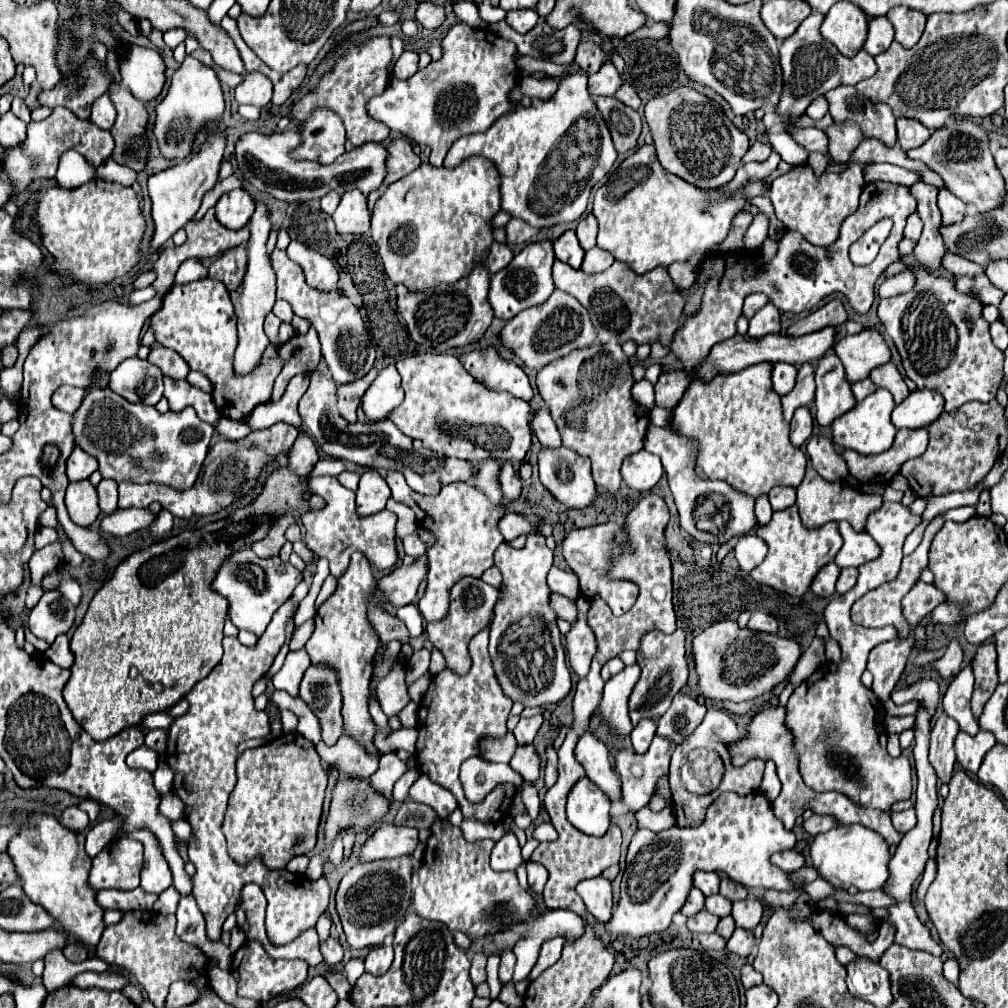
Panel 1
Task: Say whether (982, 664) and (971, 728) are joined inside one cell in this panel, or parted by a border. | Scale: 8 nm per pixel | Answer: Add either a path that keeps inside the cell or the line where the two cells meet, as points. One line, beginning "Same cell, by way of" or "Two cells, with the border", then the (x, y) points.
Two cells, with the border (972, 662), (972, 668), (974, 671), (974, 691), (970, 700), (970, 706), (973, 717), (978, 718)

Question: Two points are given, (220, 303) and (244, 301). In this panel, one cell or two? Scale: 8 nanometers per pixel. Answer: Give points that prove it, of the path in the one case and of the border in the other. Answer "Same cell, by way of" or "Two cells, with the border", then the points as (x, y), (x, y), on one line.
Two cells, with the border (230, 292), (238, 333), (238, 345), (233, 359), (234, 374), (237, 377), (242, 377), (253, 373), (260, 363), (265, 350), (272, 344)

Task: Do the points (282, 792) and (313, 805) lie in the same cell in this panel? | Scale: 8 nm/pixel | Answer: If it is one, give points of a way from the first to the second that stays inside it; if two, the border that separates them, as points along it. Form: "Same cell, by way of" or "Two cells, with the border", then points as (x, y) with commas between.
Same cell, by way of (297, 799)

